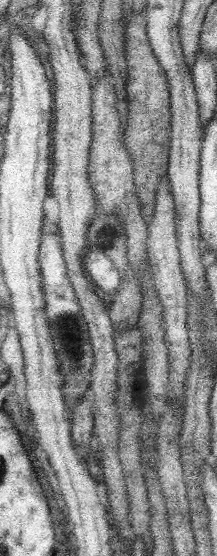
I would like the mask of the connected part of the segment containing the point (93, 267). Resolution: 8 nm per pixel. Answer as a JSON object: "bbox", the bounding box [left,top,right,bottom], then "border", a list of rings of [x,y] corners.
{"bbox":[82,248,119,293],"border":[[[89,248],[82,257],[82,264],[86,276],[102,290],[102,292],[113,293],[119,284],[119,272],[103,252],[98,249]]]}

